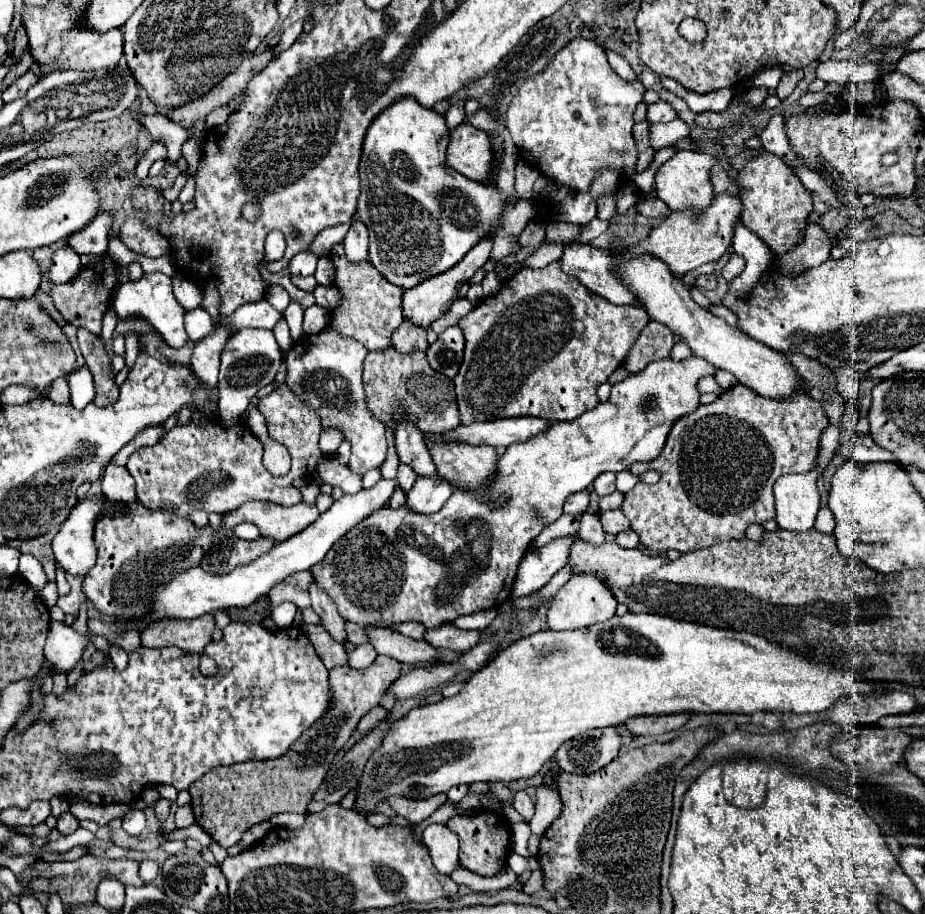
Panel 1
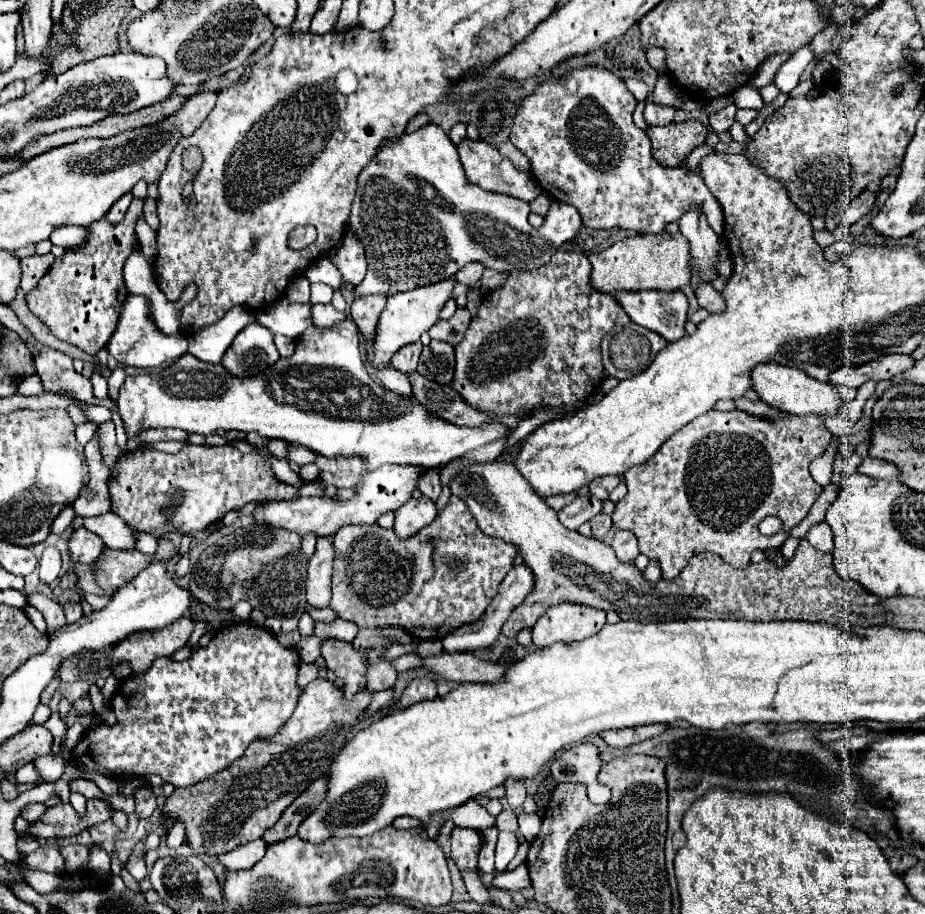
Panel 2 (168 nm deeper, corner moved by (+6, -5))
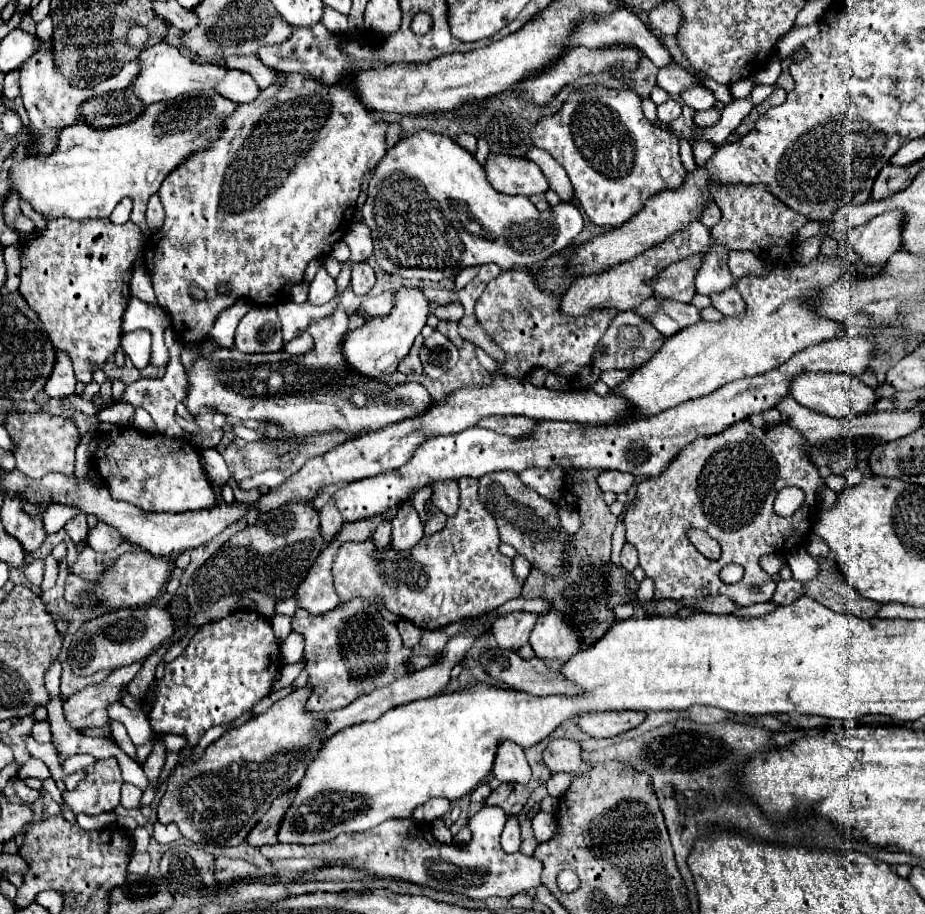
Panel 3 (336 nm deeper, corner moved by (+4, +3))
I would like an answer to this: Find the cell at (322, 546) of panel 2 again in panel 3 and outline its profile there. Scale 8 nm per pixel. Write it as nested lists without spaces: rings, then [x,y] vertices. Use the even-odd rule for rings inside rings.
[[[330,499],[322,509],[320,509],[320,527],[324,533],[324,545],[332,541],[332,537],[336,535],[336,531],[340,531],[344,519],[336,507],[336,503]]]

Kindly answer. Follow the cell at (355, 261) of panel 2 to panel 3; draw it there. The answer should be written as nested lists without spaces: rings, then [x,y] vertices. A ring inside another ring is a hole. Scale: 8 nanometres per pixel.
[[[368,263],[354,265],[352,269],[352,289],[356,295],[368,295],[376,283],[374,269]]]

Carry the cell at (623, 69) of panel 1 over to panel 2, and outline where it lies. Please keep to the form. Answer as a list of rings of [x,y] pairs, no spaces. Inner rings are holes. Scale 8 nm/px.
[[[626,79],[624,83],[626,83],[626,87],[634,93],[634,97],[636,97],[638,101],[644,101],[644,99],[646,99],[646,93],[648,93],[646,83],[642,83],[642,81],[638,81],[638,79]]]

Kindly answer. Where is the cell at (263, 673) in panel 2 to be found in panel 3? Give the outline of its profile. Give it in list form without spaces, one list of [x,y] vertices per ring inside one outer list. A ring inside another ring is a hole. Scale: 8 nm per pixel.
[[[240,609],[220,621],[202,625],[192,635],[186,649],[164,667],[164,677],[156,685],[156,703],[150,713],[152,729],[158,735],[168,735],[168,733],[186,735],[188,745],[196,745],[210,727],[228,725],[236,717],[250,711],[250,707],[256,701],[264,699],[274,683],[278,663],[280,663],[280,645],[274,639],[270,621],[266,621],[260,613]]]

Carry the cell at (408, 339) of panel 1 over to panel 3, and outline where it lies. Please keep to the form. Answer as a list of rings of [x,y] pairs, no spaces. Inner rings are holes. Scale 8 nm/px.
[[[422,337],[416,339],[416,343],[412,345],[412,351],[400,361],[400,365],[398,365],[398,371],[400,371],[400,373],[406,373],[406,375],[408,375],[408,373],[422,375],[422,363],[420,363],[420,359],[418,359],[420,347],[422,347]]]

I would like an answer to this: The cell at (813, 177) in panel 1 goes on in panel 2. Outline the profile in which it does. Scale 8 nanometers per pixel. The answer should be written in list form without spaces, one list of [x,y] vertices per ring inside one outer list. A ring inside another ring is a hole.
[[[734,121],[734,123],[729,129],[729,132],[731,134],[732,139],[739,143],[747,145],[751,141],[751,137],[749,137],[745,133],[744,128],[737,121]]]

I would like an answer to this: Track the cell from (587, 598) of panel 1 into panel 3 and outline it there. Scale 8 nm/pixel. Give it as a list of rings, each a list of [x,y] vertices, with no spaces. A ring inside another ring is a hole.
[[[544,613],[538,617],[532,633],[530,645],[538,659],[552,659],[552,661],[568,661],[580,647],[580,639],[576,639],[576,631],[566,627],[560,615]]]

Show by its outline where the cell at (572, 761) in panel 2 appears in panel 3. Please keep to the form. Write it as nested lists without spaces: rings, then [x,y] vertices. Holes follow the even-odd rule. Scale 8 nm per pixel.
[[[554,739],[544,749],[544,765],[550,769],[550,773],[578,771],[584,765],[580,753],[582,753],[582,749],[576,741]]]

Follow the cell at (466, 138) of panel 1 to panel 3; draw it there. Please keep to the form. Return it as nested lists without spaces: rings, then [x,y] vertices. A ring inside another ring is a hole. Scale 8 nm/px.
[[[490,153],[484,169],[490,185],[504,195],[532,197],[550,189],[542,169],[528,159],[510,159],[508,155]]]

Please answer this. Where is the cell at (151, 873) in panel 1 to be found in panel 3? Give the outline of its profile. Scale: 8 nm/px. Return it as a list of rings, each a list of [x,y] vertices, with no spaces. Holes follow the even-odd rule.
[[[136,827],[132,831],[132,841],[134,841],[134,853],[144,853],[148,849],[148,841],[150,841],[150,833],[144,827]]]

